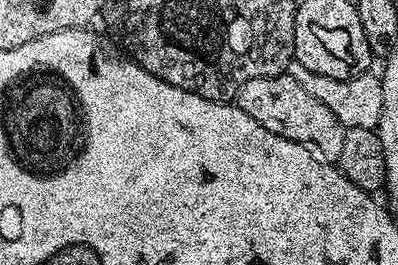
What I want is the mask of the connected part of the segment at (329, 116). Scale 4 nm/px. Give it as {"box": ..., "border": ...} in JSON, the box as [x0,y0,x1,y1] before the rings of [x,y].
{"box":[234,72,346,163],"border":[[[287,72],[279,73],[276,77],[250,79],[237,91],[234,103],[250,119],[258,119],[266,131],[274,131],[282,139],[290,139],[299,145],[314,147],[315,152],[329,163],[339,162],[342,155],[342,142],[346,139],[346,129],[338,118],[325,107],[319,99],[314,99],[310,91],[302,88],[298,79],[289,77]]]}

